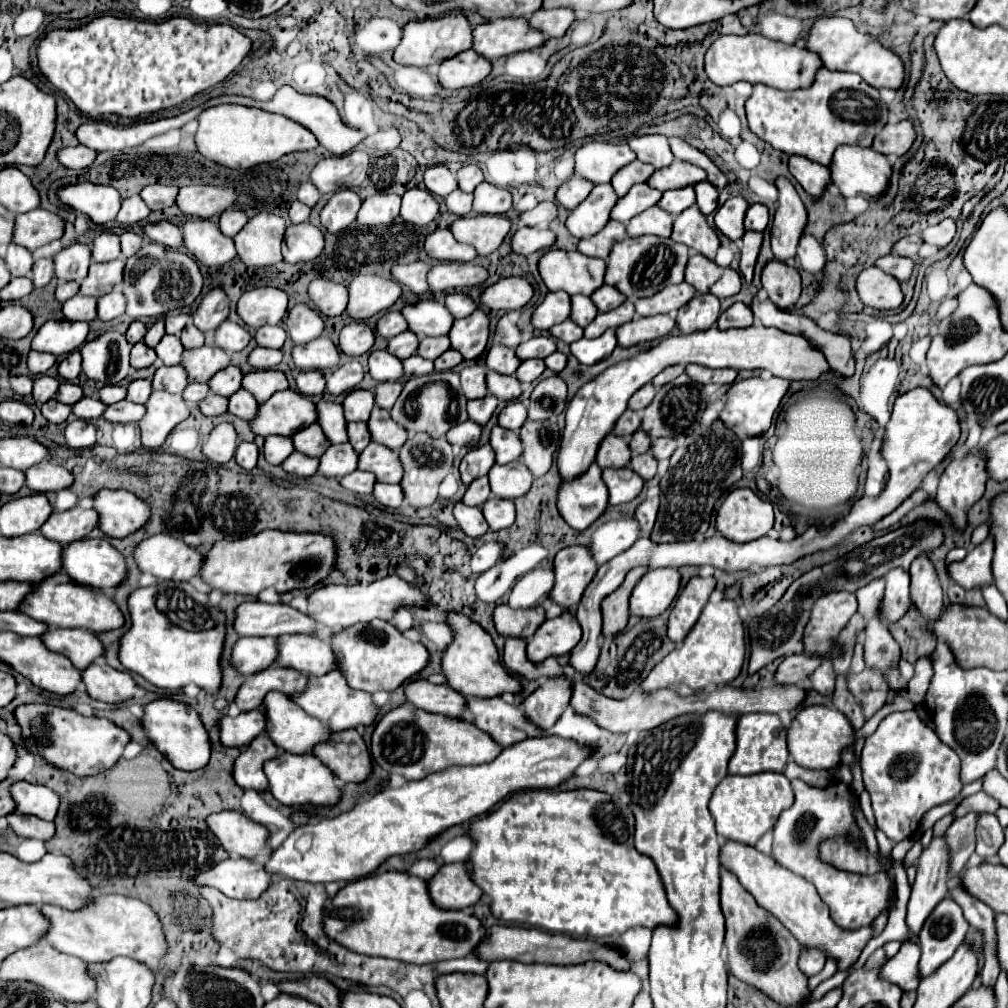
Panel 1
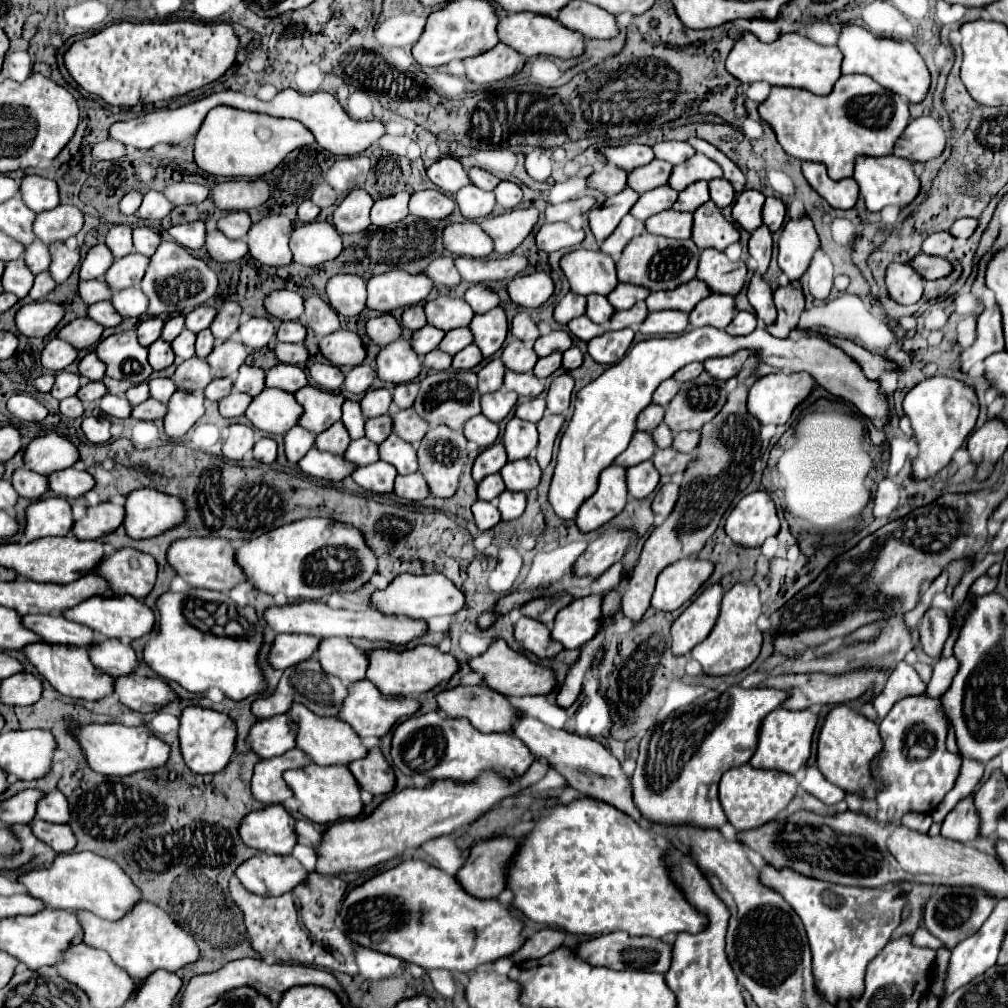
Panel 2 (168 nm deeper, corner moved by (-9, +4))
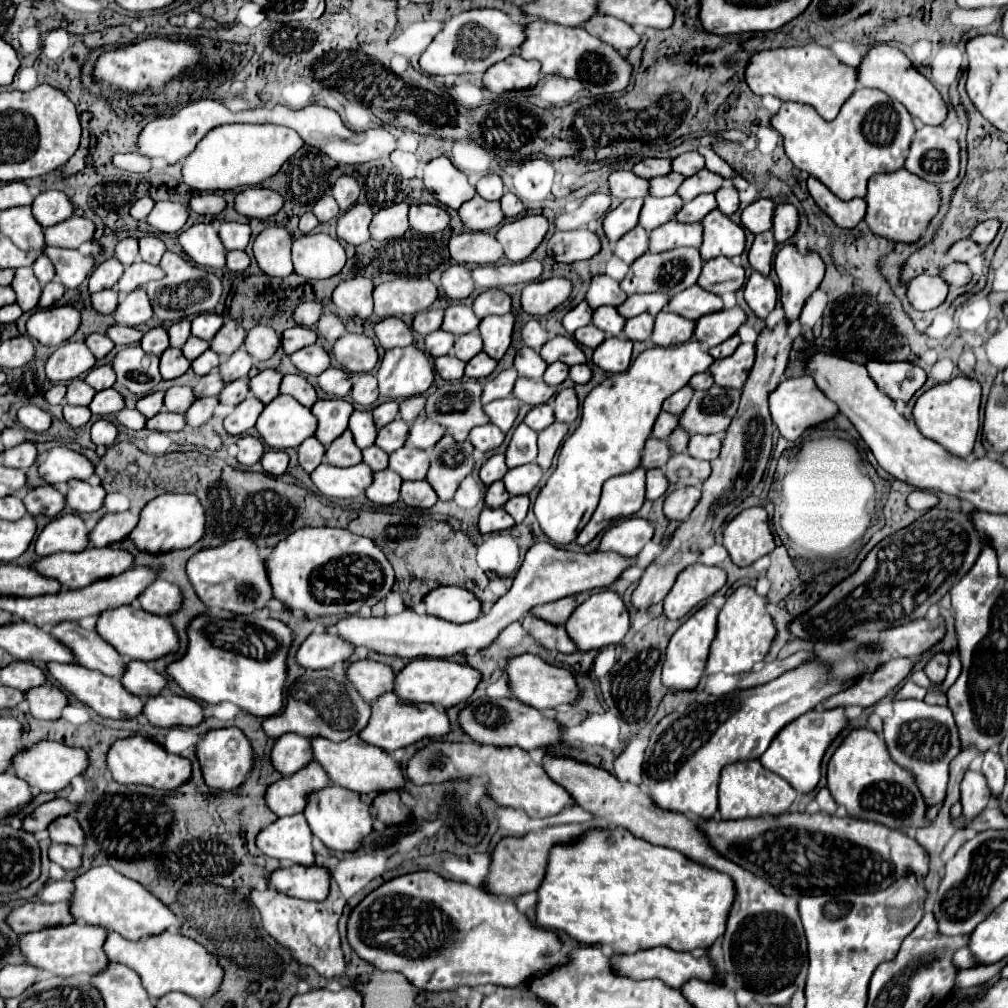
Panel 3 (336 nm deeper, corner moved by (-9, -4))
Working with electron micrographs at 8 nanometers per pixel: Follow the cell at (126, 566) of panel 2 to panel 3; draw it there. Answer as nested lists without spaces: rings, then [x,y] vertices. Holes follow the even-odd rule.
[[[156,579],[152,585],[148,585],[148,589],[144,589],[144,593],[140,595],[138,601],[140,601],[142,609],[148,613],[168,615],[178,609],[182,597],[180,597],[180,591],[176,585]]]

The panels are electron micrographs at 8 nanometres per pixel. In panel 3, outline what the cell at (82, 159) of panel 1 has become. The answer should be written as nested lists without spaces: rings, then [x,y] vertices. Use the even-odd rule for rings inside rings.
[[[118,153],[112,157],[112,165],[118,169],[142,173],[142,171],[150,169],[150,159],[138,155],[138,153]]]

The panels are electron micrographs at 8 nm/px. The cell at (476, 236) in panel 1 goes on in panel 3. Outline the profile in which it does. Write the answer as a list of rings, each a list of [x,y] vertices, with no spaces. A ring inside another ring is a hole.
[[[526,215],[516,221],[504,223],[496,231],[496,239],[504,247],[508,261],[524,261],[544,239],[548,231],[548,219],[542,215]]]

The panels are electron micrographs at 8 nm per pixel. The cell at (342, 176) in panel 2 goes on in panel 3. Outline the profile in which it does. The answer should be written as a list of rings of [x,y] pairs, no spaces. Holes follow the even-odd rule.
[[[342,175],[334,183],[332,191],[334,191],[334,197],[336,197],[342,213],[344,213],[346,209],[350,209],[356,203],[356,199],[360,195],[360,185],[358,185],[358,181],[352,175]]]

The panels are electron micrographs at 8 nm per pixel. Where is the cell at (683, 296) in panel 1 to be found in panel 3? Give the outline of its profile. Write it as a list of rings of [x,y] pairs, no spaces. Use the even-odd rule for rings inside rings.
[[[692,285],[692,287],[684,289],[684,293],[678,293],[676,297],[672,297],[670,303],[666,305],[666,309],[696,321],[698,317],[702,317],[706,313],[720,311],[722,299],[718,295],[712,295],[704,289],[700,289],[700,285]]]

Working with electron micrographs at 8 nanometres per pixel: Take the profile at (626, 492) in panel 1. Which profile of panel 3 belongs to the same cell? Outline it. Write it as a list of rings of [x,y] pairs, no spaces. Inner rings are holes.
[[[648,469],[646,471],[646,499],[658,499],[666,493],[668,481],[662,469]]]

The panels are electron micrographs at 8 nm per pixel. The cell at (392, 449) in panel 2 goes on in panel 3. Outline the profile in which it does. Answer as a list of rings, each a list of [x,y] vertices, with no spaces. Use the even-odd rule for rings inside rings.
[[[402,447],[390,453],[390,463],[388,469],[398,473],[404,481],[414,481],[414,479],[424,479],[428,471],[428,451],[420,451],[414,447]]]

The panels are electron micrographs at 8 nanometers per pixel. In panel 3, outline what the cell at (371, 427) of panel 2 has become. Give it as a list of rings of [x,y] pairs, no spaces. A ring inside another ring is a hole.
[[[396,419],[388,425],[384,425],[382,429],[378,429],[378,437],[376,437],[376,445],[380,449],[384,449],[386,453],[392,453],[396,449],[400,449],[406,441],[408,435],[408,425],[402,419]]]

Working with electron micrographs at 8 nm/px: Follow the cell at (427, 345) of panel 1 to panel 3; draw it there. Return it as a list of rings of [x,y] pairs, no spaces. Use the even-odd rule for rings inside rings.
[[[468,333],[468,335],[460,335],[456,337],[456,343],[452,347],[452,353],[460,359],[460,361],[470,361],[470,357],[474,357],[476,353],[482,351],[482,339],[480,333]]]

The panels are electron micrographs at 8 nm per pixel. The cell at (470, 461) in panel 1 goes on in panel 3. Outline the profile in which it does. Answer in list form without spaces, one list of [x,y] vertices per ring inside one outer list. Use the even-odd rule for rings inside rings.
[[[496,453],[496,455],[492,455],[492,457],[482,465],[482,469],[480,469],[480,479],[482,479],[482,483],[488,487],[488,485],[492,485],[494,481],[502,479],[502,477],[506,475],[506,471],[508,471],[508,467],[506,467],[506,463],[504,463],[504,455],[502,455],[502,453]]]

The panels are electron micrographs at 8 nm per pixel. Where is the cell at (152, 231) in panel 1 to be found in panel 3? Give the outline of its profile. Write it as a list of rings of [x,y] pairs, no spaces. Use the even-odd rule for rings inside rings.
[[[192,225],[186,231],[180,233],[180,245],[184,249],[184,253],[196,263],[196,265],[204,265],[204,267],[224,267],[226,259],[224,259],[224,245],[218,237],[218,231],[214,225]]]

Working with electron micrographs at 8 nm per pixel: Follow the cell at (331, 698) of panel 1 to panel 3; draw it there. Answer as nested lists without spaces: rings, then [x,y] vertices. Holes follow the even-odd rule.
[[[384,693],[372,703],[372,717],[370,717],[368,725],[360,731],[360,739],[390,753],[394,749],[412,745],[420,739],[440,739],[448,731],[450,731],[450,721],[448,721],[444,707],[430,705],[430,703],[416,705],[410,701],[402,701],[394,693]]]

